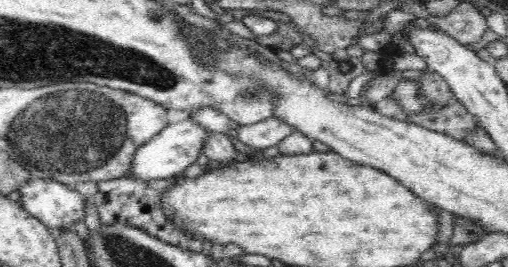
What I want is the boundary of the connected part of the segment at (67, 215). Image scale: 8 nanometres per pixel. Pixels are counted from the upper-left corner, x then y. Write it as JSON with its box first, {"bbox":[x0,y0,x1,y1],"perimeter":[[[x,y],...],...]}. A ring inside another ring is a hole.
{"bbox":[18,177,86,230],"perimeter":[[[35,177],[29,180],[29,182],[25,182],[18,189],[18,192],[21,195],[19,203],[25,208],[25,211],[51,230],[54,228],[57,228],[57,230],[74,229],[77,222],[85,221],[86,197],[65,184]]]}

